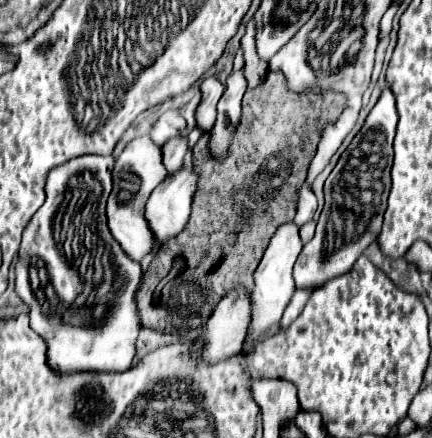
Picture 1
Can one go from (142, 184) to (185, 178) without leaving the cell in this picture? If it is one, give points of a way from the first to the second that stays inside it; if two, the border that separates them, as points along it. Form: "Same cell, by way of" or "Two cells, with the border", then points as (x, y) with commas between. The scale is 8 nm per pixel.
Two cells, with the border (160, 243), (146, 219), (145, 206), (148, 204), (149, 196), (151, 196), (153, 190), (170, 173)

